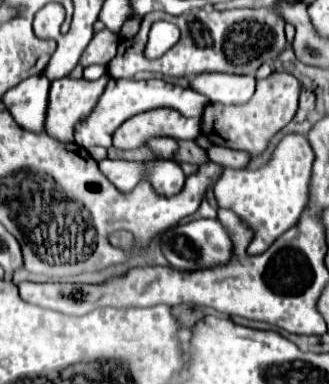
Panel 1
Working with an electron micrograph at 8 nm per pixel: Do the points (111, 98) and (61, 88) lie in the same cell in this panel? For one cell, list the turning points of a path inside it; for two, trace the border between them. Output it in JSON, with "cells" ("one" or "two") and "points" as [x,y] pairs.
{"cells":"two","points":[[75,142],[75,124],[83,121],[92,112],[97,100],[104,92],[109,78]]}

